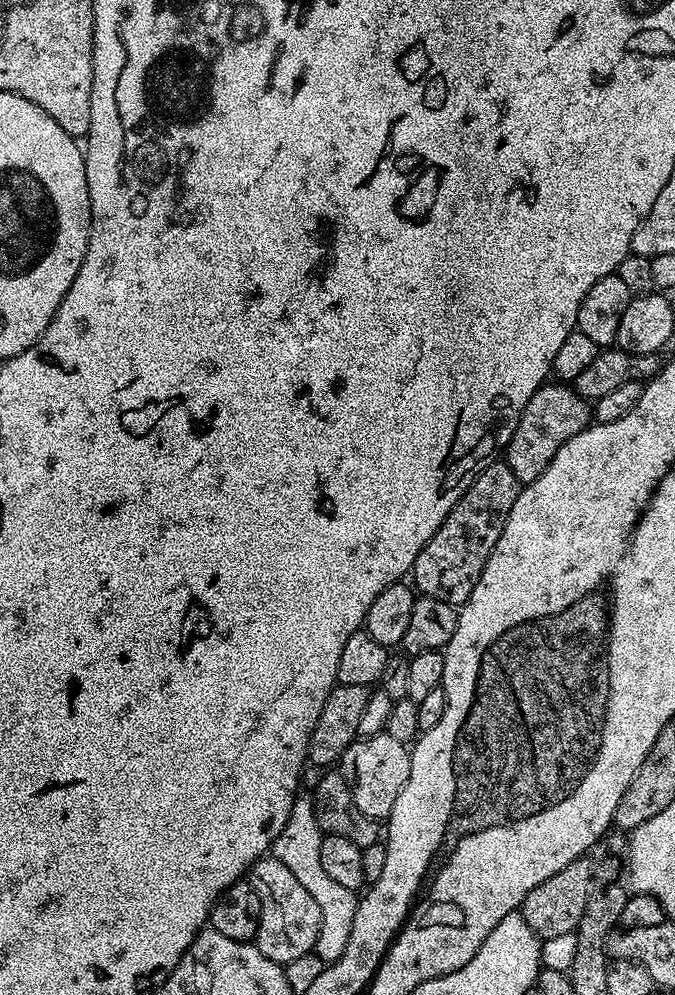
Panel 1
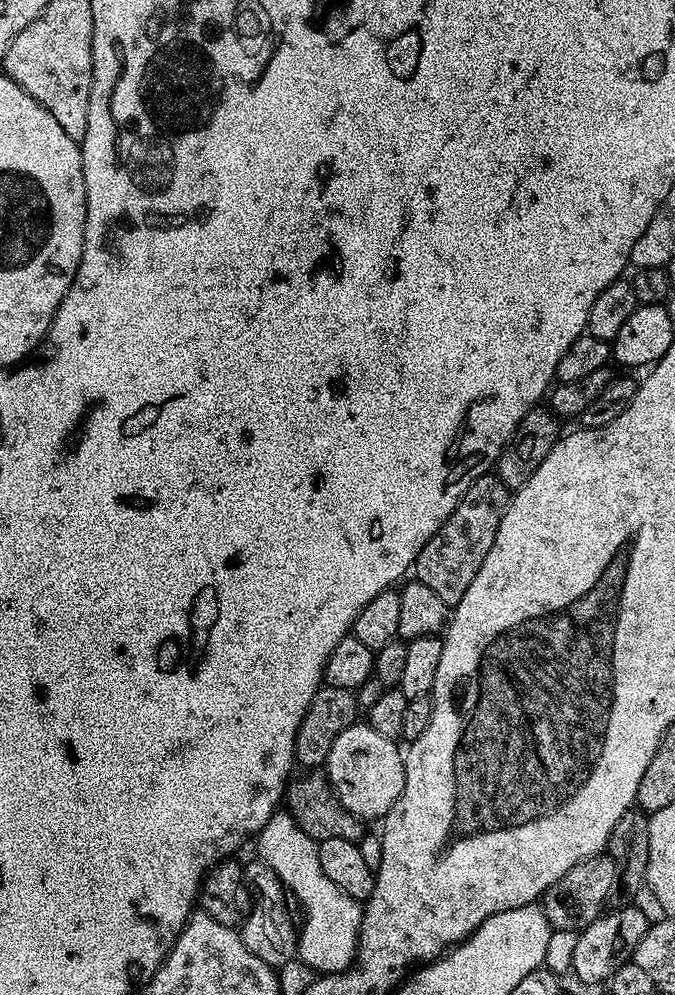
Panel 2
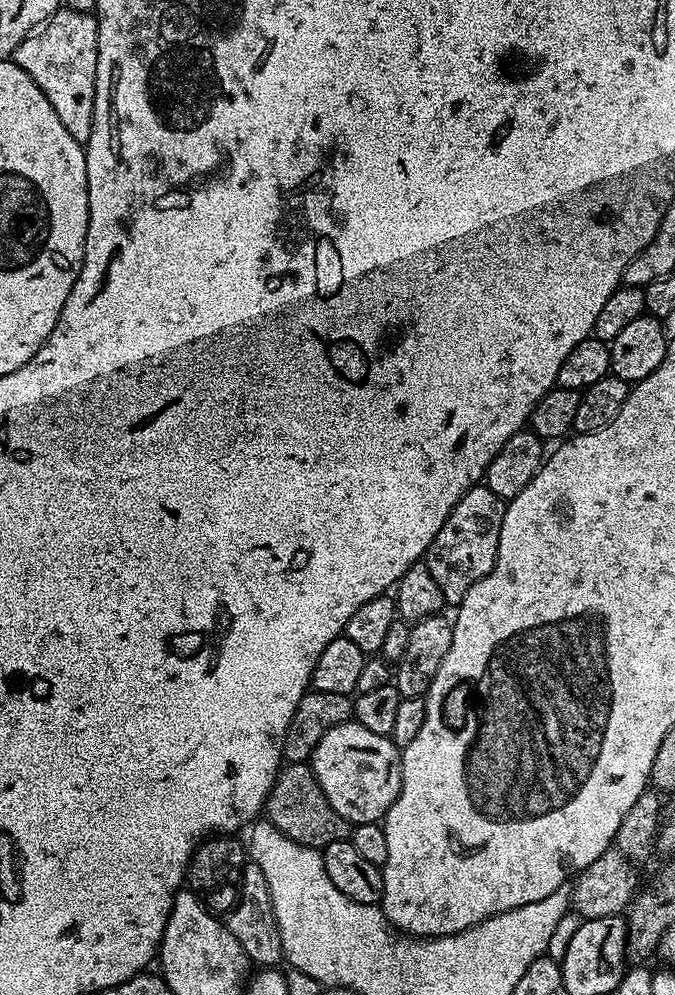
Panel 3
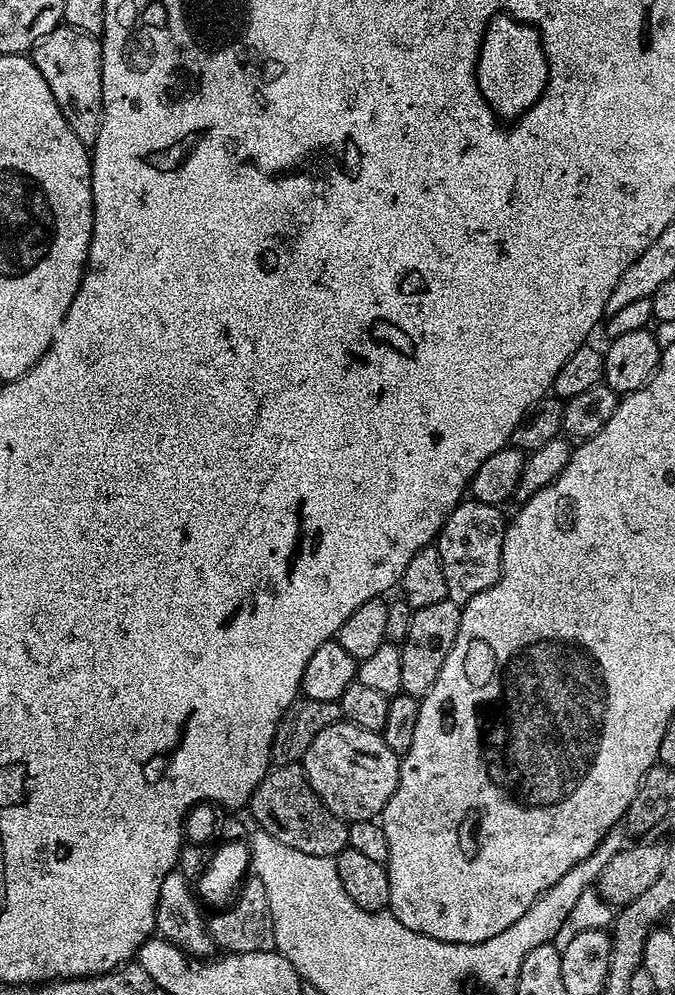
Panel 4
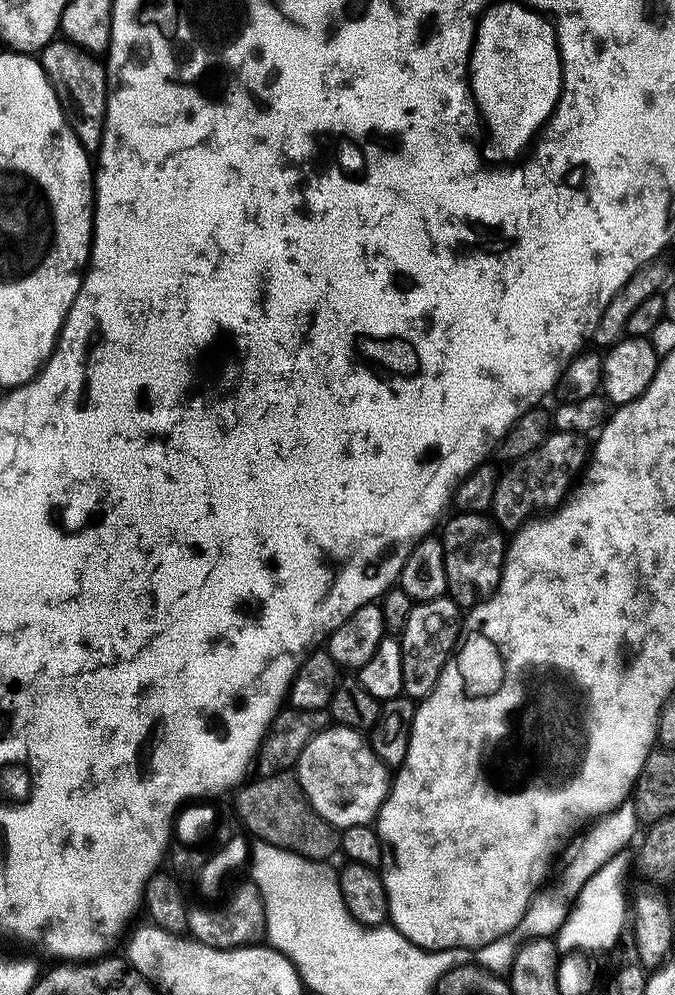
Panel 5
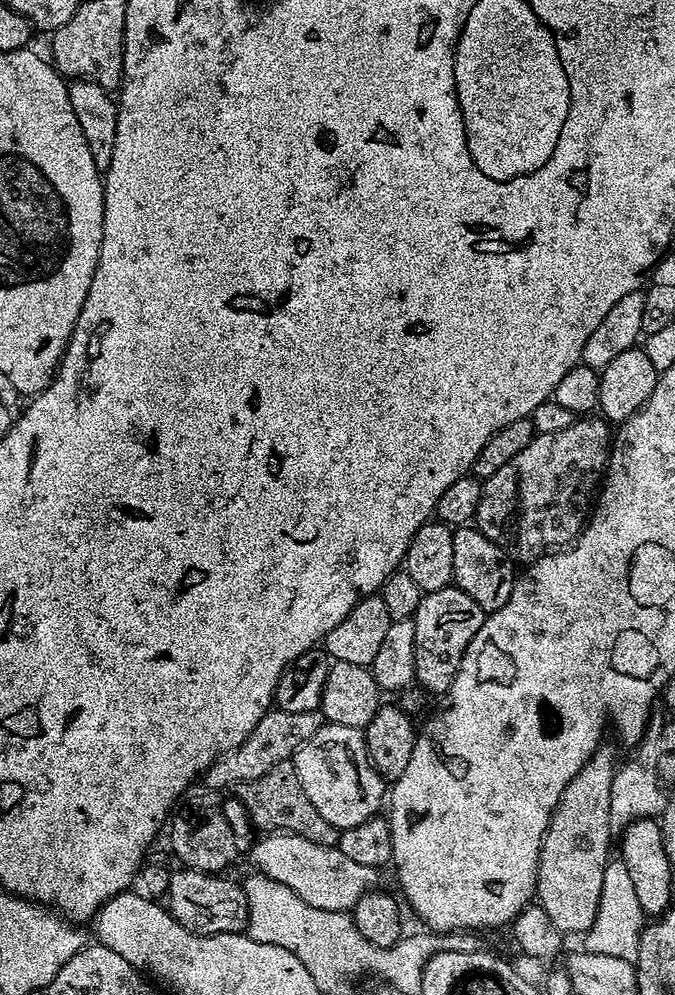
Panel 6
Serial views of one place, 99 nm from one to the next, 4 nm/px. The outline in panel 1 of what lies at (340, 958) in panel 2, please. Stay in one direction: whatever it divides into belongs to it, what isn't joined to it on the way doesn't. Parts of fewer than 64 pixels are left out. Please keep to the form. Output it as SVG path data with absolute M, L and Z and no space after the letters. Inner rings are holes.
M300 794L297 795L296 801L292 804L290 818L286 818L286 826L282 826L282 834L278 834L278 838L273 842L270 852L275 859L282 862L282 866L286 866L286 870L290 870L290 874L294 874L294 878L298 878L298 882L302 882L302 887L308 891L310 898L314 898L314 902L318 902L320 929L318 930L314 952L321 957L325 965L329 965L344 953L346 942L350 942L350 926L354 926L354 914L356 913L358 896L353 889L338 886L338 882L333 882L326 875L326 870L322 870L322 842L324 838L325 833L320 831L318 818L314 814L311 795L305 794L304 796L304 794Z

